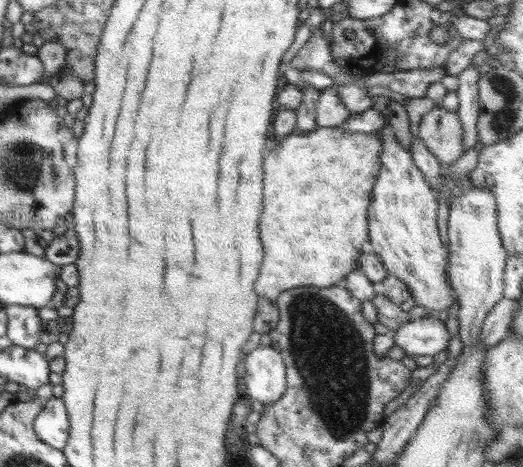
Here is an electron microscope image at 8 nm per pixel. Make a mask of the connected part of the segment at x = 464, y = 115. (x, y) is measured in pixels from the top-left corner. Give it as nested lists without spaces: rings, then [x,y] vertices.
[[[467,66],[457,77],[459,86],[455,90],[459,98],[457,116],[462,126],[464,134],[462,138],[462,152],[470,150],[479,141],[477,133],[477,119],[479,118],[479,88],[478,79],[480,78],[479,66]]]

